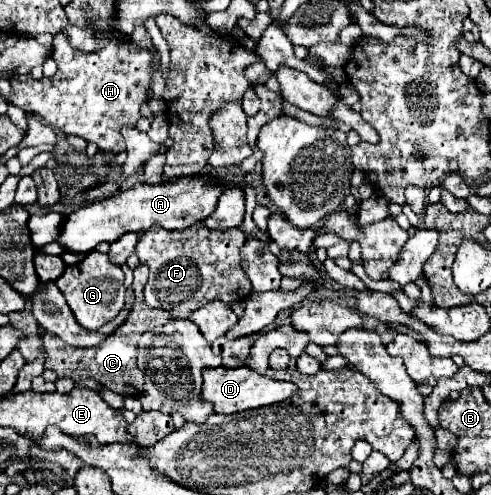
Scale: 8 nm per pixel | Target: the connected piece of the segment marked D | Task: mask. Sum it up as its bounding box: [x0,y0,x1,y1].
[202,366,296,414]

